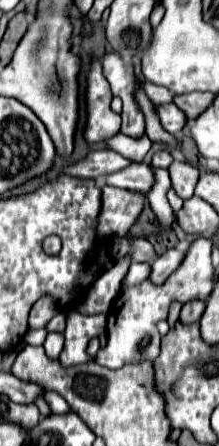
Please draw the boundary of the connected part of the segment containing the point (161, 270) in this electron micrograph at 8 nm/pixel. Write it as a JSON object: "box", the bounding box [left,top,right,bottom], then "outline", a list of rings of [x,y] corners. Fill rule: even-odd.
{"box":[151,249,185,283],"outline":[[[169,249],[161,257],[157,257],[151,263],[151,269],[153,269],[151,271],[151,281],[153,283],[163,283],[183,263],[183,257],[185,257],[185,251],[181,251],[181,249]]]}

